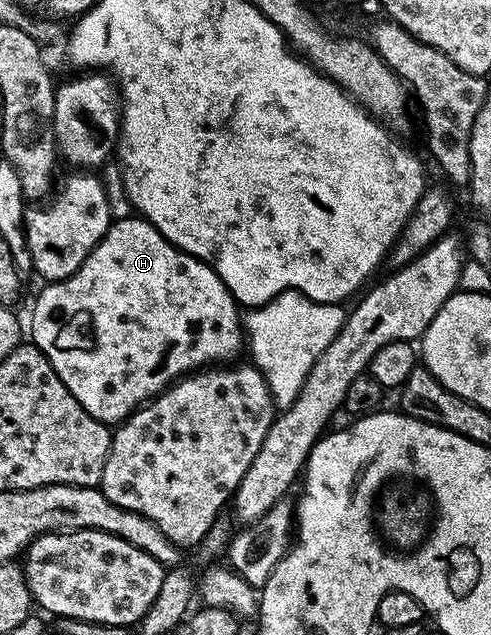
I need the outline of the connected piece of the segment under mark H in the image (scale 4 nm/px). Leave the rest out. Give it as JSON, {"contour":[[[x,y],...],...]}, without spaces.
{"contour":[[[130,216],[125,219],[116,220],[110,225],[103,240],[83,260],[79,272],[75,272],[71,277],[64,278],[61,282],[51,282],[42,285],[42,290],[38,292],[37,299],[33,302],[33,319],[27,322],[27,326],[33,329],[32,345],[37,346],[47,356],[51,368],[67,384],[67,388],[75,400],[91,416],[108,426],[115,426],[126,420],[138,407],[150,401],[158,392],[170,387],[178,378],[196,371],[198,368],[209,368],[214,364],[229,364],[240,350],[243,350],[243,322],[237,318],[238,303],[233,301],[232,294],[223,284],[223,280],[207,265],[200,262],[195,256],[183,252],[178,246],[172,246],[145,218],[140,216]]]}

